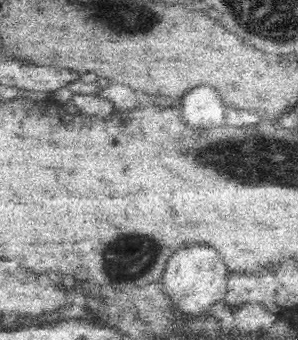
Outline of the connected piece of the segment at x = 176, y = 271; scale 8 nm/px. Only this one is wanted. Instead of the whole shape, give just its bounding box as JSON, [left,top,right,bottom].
[162,244,230,315]

